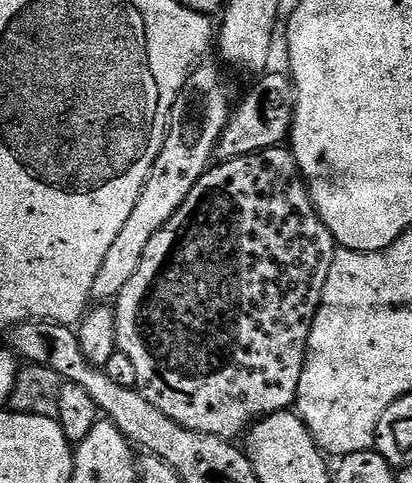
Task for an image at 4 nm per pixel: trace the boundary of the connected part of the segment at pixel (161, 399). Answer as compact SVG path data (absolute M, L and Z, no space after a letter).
M290 148L261 149L244 157L234 157L232 161L212 164L207 172L199 176L197 187L189 191L189 199L181 203L177 215L173 215L173 219L169 219L169 223L165 223L165 227L161 227L161 231L157 231L157 235L149 239L149 247L145 247L145 255L141 255L141 263L137 271L133 271L133 279L125 283L114 302L115 344L118 352L133 362L133 368L137 371L135 388L145 399L149 399L149 403L153 403L153 407L157 407L157 411L165 411L165 415L181 423L181 427L205 435L224 437L230 442L242 438L260 418L268 417L270 413L290 410L294 406L295 396L299 394L299 384L307 358L307 340L336 252L335 236L328 231L319 212L315 210L311 192L307 190L307 183L299 174Z

